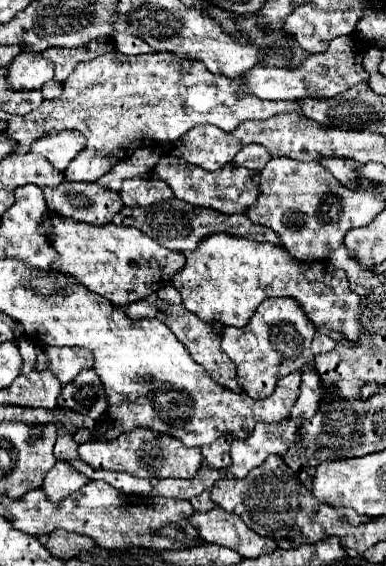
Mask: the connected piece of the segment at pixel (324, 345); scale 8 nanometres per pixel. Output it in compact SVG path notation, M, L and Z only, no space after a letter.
M315 333L315 339L313 339L313 343L311 343L311 351L313 351L315 355L319 355L319 353L325 353L325 351L331 351L331 349L335 349L335 341L333 341L329 335Z

